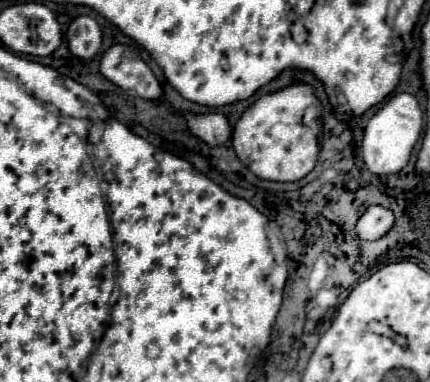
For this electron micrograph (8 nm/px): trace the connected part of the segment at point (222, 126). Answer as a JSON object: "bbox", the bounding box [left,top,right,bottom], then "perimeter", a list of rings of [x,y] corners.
{"bbox":[184,113,230,147],"perimeter":[[[186,113],[184,115],[192,135],[208,143],[210,147],[222,145],[230,139],[230,123],[222,113]]]}

